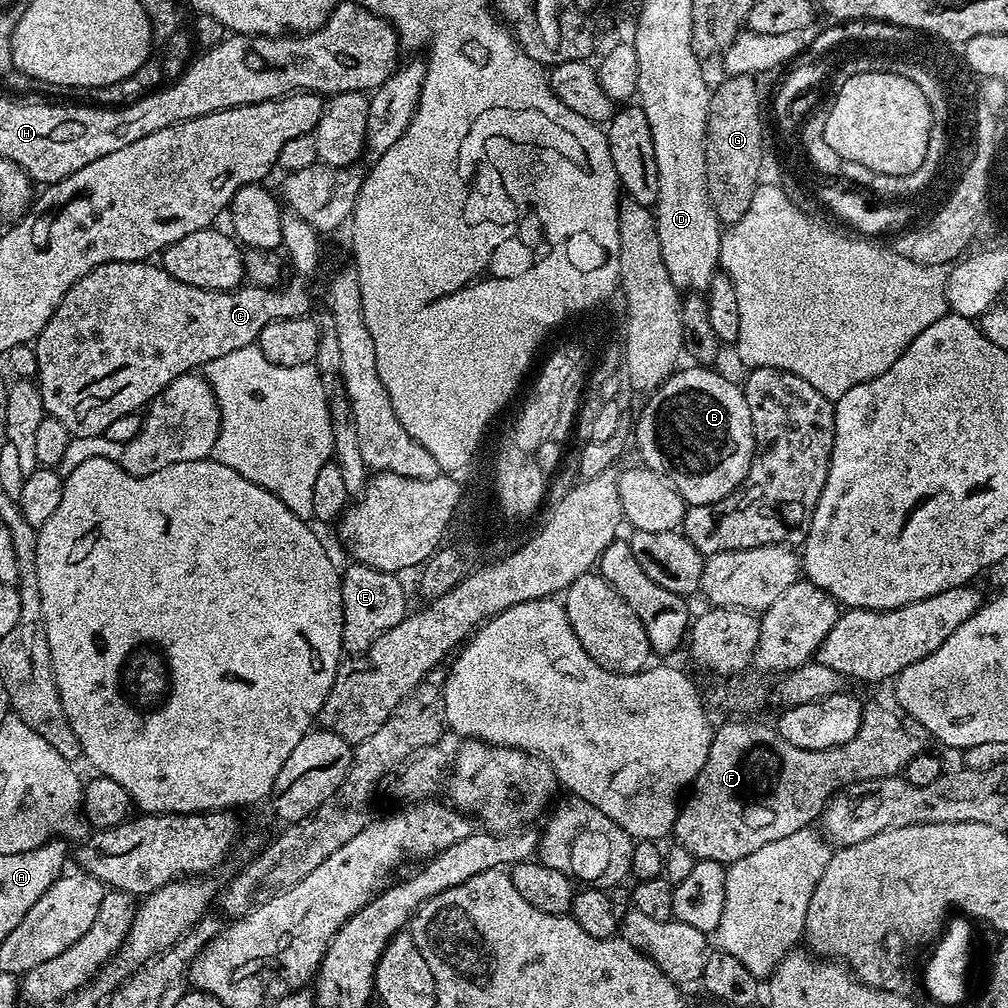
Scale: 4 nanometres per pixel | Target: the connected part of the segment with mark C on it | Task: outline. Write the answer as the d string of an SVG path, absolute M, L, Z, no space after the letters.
M143 260L110 262L90 270L66 290L58 310L54 310L50 322L34 341L36 376L45 413L72 432L68 434L73 437L103 436L110 422L131 412L139 413L171 380L203 369L214 358L222 358L222 354L256 344L270 322L309 315L313 308L307 286L287 284L278 288L241 286L230 292L215 292L178 282L163 266L155 268L152 262Z

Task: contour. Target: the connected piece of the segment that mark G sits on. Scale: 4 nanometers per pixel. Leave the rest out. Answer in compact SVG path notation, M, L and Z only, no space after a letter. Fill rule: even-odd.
M728 76L720 85L715 85L710 102L711 147L706 147L708 189L714 210L724 226L737 224L742 214L750 210L750 198L754 198L754 190L760 185L756 178L756 169L760 163L760 148L766 143L766 136L764 120L760 117L760 88L756 83L751 76Z

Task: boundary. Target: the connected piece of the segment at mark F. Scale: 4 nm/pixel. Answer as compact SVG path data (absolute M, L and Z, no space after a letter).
M865 703L862 724L858 732L854 734L854 738L850 738L850 742L846 742L842 746L834 746L830 750L798 750L798 746L790 746L790 742L786 742L769 725L768 728L764 724L724 724L721 728L719 725L712 738L710 754L706 754L706 762L702 766L702 770L690 785L691 791L694 790L696 793L688 801L685 799L682 807L677 811L674 829L675 843L682 845L697 860L713 860L727 866L733 864L738 858L746 858L746 854L754 854L754 850L766 846L766 842L778 842L778 838L786 838L798 830L809 827L813 822L819 821L824 814L824 807L841 790L851 789L852 785L863 780L885 780L887 776L900 776L904 767L910 762L910 758L914 758L921 752L922 744L921 741L910 738L910 734L906 734L900 716L895 711L893 712L888 708L883 708L880 704Z

